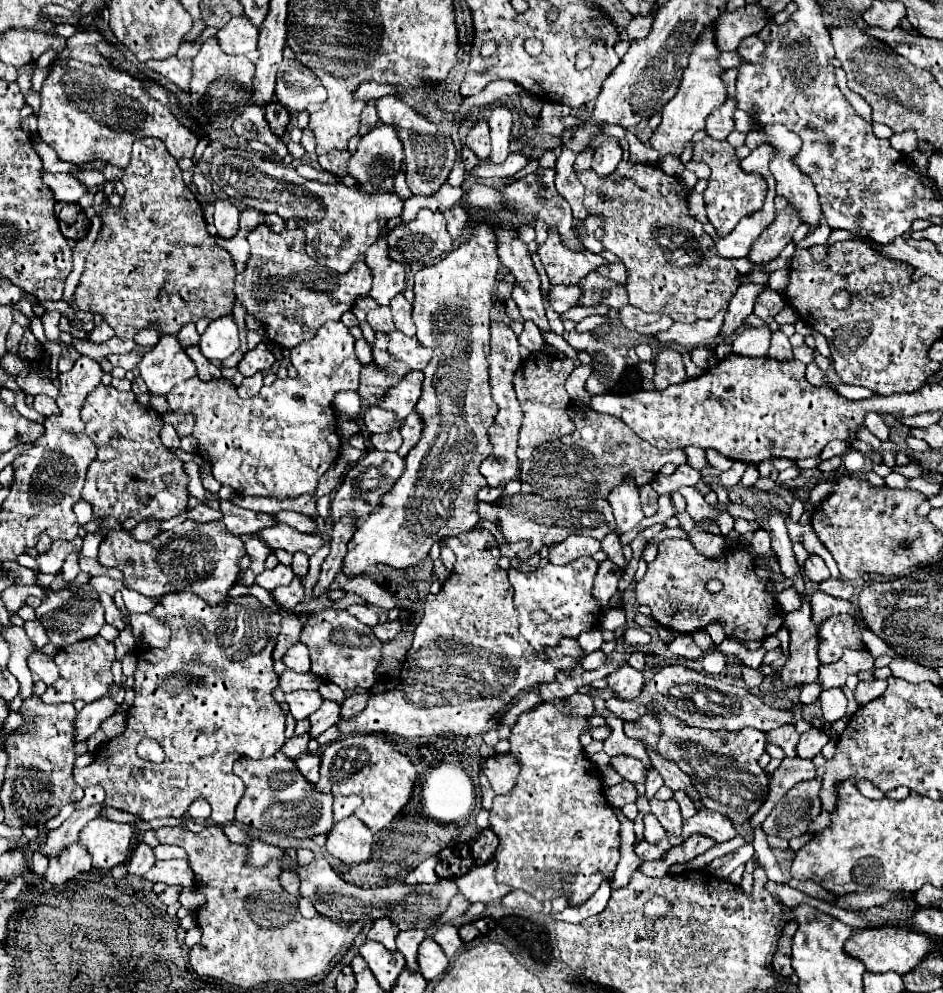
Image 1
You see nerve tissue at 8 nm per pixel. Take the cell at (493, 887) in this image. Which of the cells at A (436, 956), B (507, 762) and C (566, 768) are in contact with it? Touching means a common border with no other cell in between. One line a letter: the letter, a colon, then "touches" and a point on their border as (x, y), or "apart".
A: apart
B: apart
C: touches (496, 879)

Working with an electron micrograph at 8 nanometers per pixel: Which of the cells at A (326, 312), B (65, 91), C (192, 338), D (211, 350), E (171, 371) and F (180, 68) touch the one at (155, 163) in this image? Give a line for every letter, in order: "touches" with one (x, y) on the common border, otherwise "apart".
A: touches (233, 289)
B: touches (153, 137)
C: touches (183, 326)
D: touches (220, 317)
E: touches (169, 334)
F: apart

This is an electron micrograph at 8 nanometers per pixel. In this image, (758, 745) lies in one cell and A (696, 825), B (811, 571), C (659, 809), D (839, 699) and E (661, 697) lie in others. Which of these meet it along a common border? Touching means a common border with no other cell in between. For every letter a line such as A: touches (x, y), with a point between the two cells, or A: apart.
A: touches (720, 812)
B: apart
C: apart
D: apart
E: touches (700, 727)

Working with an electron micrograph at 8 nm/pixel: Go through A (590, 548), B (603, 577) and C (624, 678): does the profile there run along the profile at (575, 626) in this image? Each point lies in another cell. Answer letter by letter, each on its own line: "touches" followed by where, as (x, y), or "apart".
A: touches (569, 562)
B: touches (593, 590)
C: apart

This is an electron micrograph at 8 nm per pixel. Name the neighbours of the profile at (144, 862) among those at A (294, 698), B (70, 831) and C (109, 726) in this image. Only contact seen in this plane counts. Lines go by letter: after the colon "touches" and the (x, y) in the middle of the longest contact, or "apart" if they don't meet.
A: apart
B: apart
C: apart

